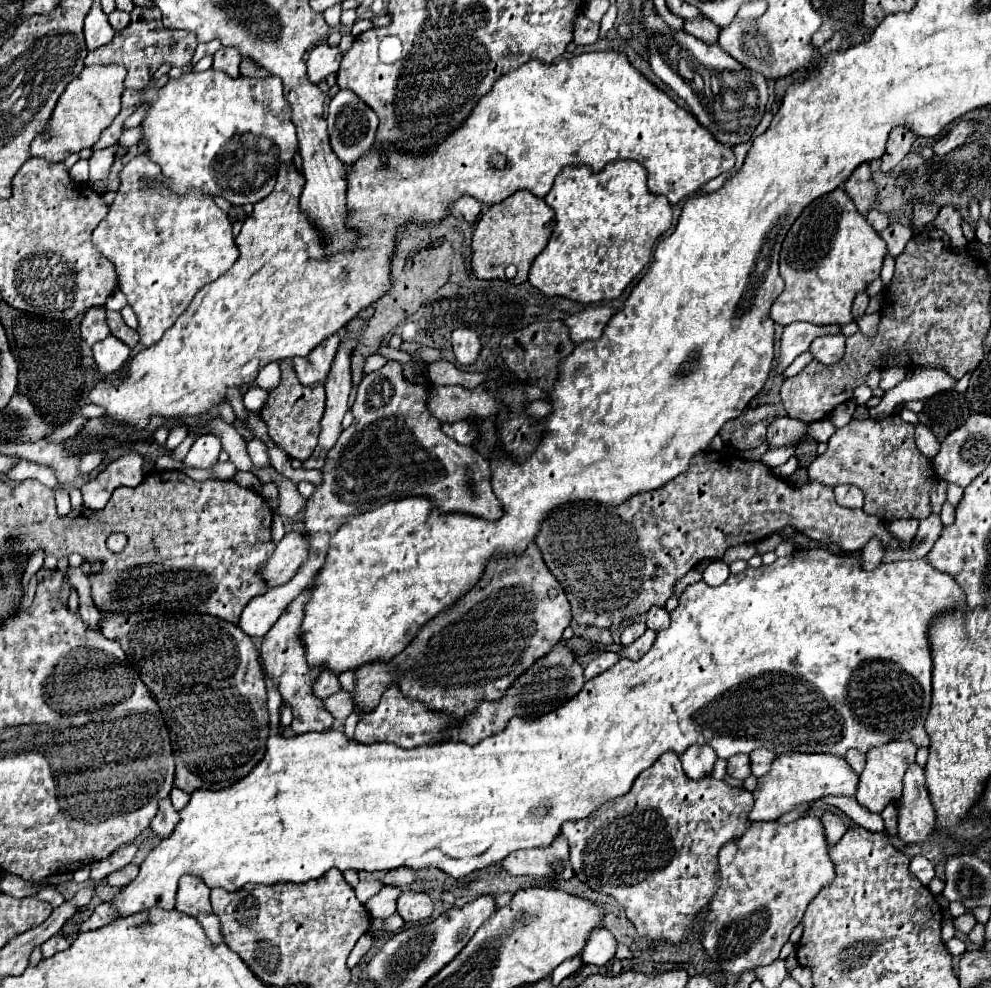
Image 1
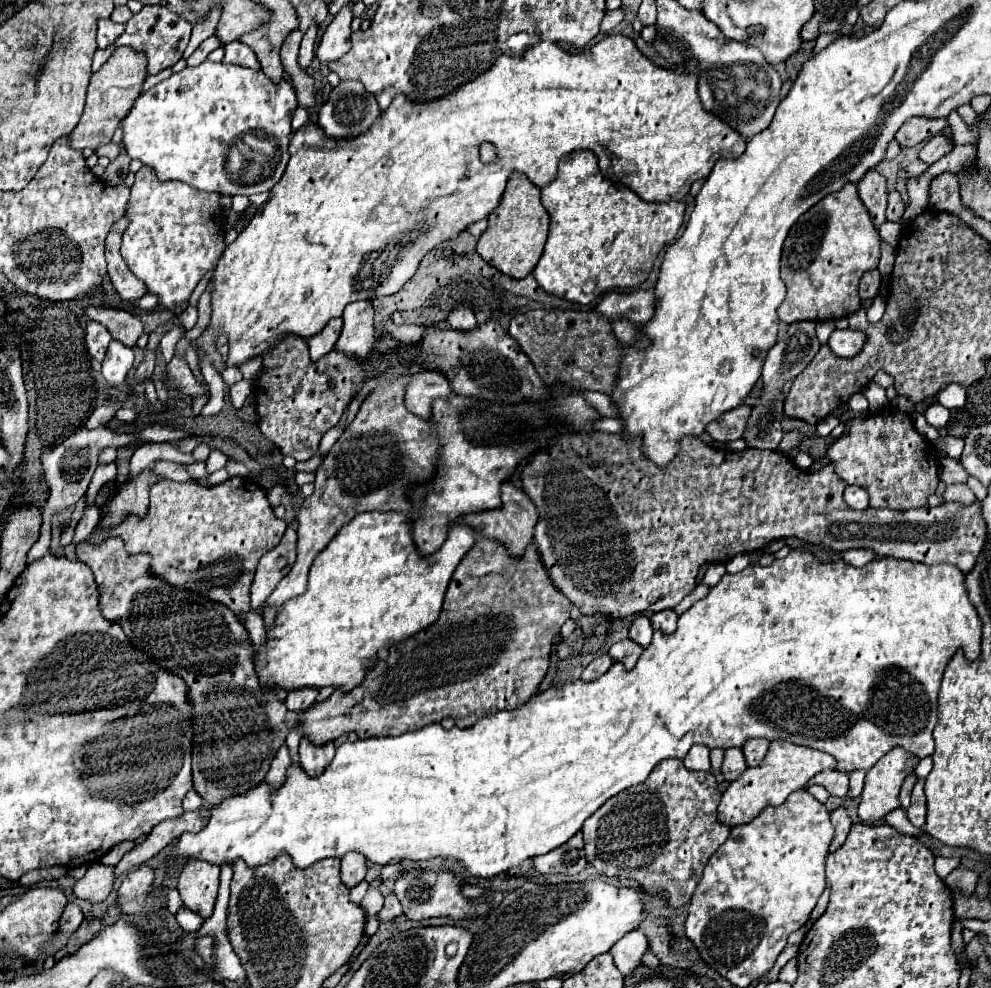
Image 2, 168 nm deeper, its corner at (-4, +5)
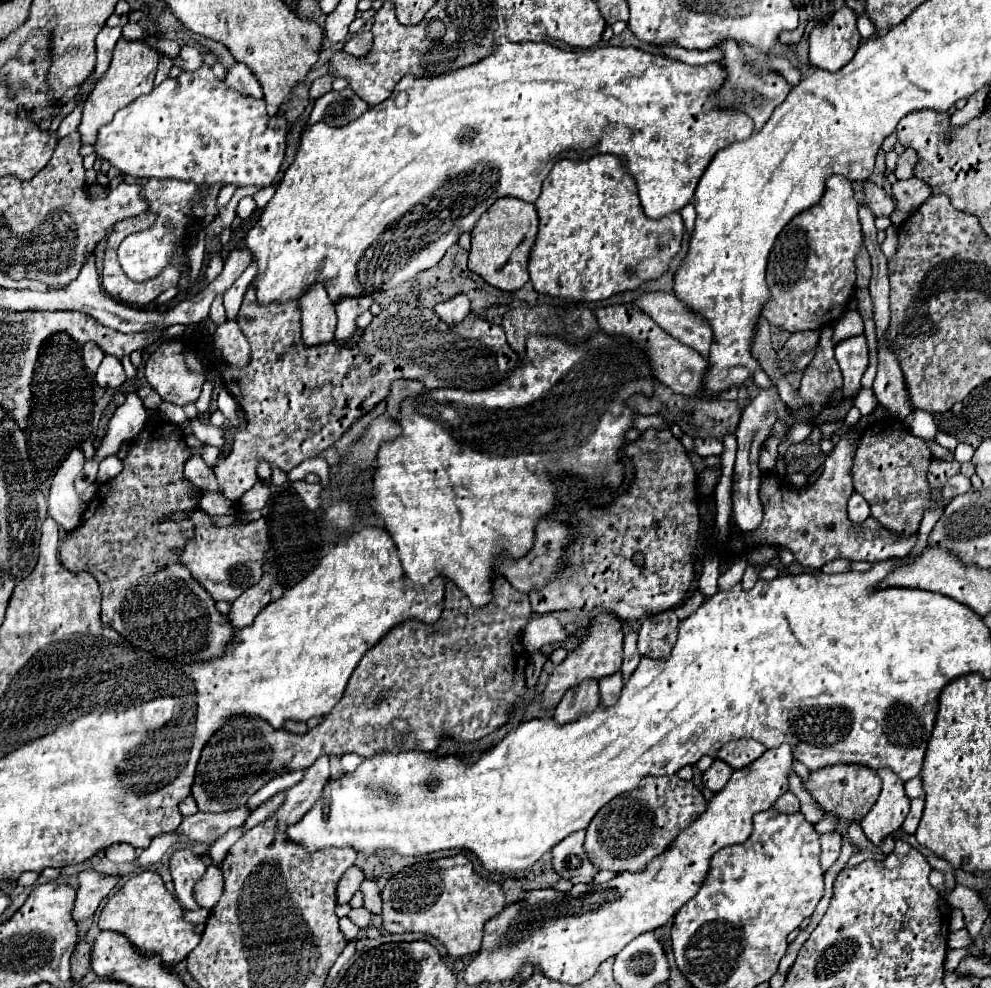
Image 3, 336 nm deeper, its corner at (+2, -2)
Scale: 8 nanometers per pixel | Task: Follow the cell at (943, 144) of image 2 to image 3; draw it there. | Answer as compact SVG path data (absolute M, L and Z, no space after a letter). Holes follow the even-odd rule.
M906 148L900 156L898 156L898 162L896 162L896 178L912 178L914 174L914 164L916 164L916 152L912 148Z

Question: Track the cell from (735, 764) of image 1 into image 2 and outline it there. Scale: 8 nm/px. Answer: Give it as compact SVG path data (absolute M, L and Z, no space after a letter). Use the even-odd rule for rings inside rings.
M734 747L734 749L726 749L724 753L724 763L722 763L722 773L728 781L734 781L738 775L742 775L746 771L746 759L744 759L744 753Z

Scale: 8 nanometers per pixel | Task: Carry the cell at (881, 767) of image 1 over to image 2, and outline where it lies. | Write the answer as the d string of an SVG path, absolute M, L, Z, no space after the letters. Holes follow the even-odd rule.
M894 747L886 753L868 773L864 781L864 791L858 803L858 817L862 821L882 819L888 811L898 807L898 793L904 779L910 775L910 769L918 761L906 753L902 747Z

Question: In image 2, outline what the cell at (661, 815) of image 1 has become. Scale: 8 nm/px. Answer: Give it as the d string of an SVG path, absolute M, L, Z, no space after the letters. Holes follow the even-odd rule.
M666 759L642 785L618 793L584 821L586 861L608 879L630 879L650 897L664 895L670 909L682 909L690 903L704 865L732 829L718 819L720 797L712 773L690 771L682 761Z

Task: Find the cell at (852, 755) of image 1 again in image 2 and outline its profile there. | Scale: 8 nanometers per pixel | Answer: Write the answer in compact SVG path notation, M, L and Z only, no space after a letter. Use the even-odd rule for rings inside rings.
M856 769L856 771L850 771L848 773L848 777L850 777L850 799L854 799L854 797L858 797L860 793L862 793L862 785L864 785L864 775L866 775L866 771L862 771L862 769Z

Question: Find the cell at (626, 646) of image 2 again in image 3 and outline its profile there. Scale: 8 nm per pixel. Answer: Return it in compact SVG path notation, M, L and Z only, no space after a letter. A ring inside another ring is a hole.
M620 672L614 674L614 676L602 678L598 684L600 684L600 706L612 706L612 704L616 704L616 700L620 698L622 686L624 686Z

